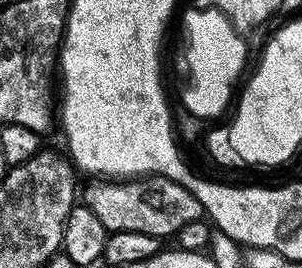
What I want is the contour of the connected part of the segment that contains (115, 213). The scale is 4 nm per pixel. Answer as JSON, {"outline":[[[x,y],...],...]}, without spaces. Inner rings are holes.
{"outline":[[[145,177],[140,181],[93,181],[89,188],[84,188],[83,191],[83,203],[84,206],[89,207],[91,209],[91,213],[95,213],[95,217],[99,217],[99,221],[103,221],[103,225],[107,228],[110,233],[118,235],[119,233],[143,233],[147,237],[155,237],[156,239],[162,241],[172,240],[175,236],[179,234],[181,230],[184,229],[187,225],[195,225],[196,223],[202,222],[206,218],[205,210],[203,209],[203,205],[199,205],[199,201],[197,198],[191,194],[187,189],[183,189],[183,185],[179,185],[175,181],[171,181],[170,179],[162,179],[160,177]]]}

